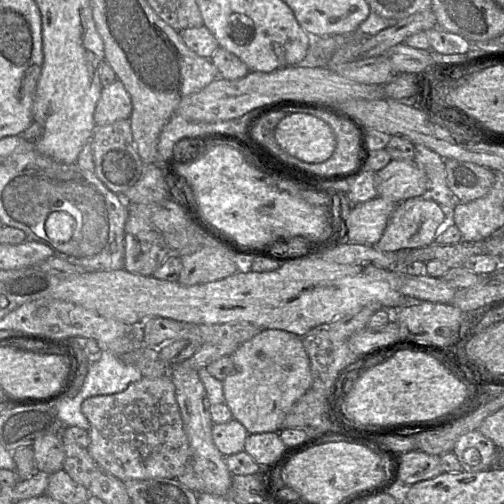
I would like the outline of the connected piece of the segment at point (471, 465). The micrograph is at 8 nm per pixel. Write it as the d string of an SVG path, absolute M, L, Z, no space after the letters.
M479 430L459 437L452 452L457 456L463 471L478 472L489 469L493 462L495 444Z

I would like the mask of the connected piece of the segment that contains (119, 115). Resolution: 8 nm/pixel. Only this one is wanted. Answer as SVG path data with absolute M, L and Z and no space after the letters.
M116 79L111 85L103 87L94 112L96 127L130 119L131 113L131 97L120 80Z

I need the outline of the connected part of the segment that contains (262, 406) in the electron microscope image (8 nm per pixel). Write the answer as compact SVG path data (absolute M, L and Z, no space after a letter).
M264 329L231 355L233 371L223 381L225 404L249 434L279 432L291 407L312 387L310 361L302 338L280 329Z

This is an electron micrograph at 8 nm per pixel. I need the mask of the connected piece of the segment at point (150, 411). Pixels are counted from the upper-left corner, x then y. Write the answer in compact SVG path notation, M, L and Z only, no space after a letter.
M170 374L158 378L144 377L122 392L90 397L83 402L82 412L90 423L90 444L87 447L89 455L102 470L121 481L177 479L190 462L190 445Z

